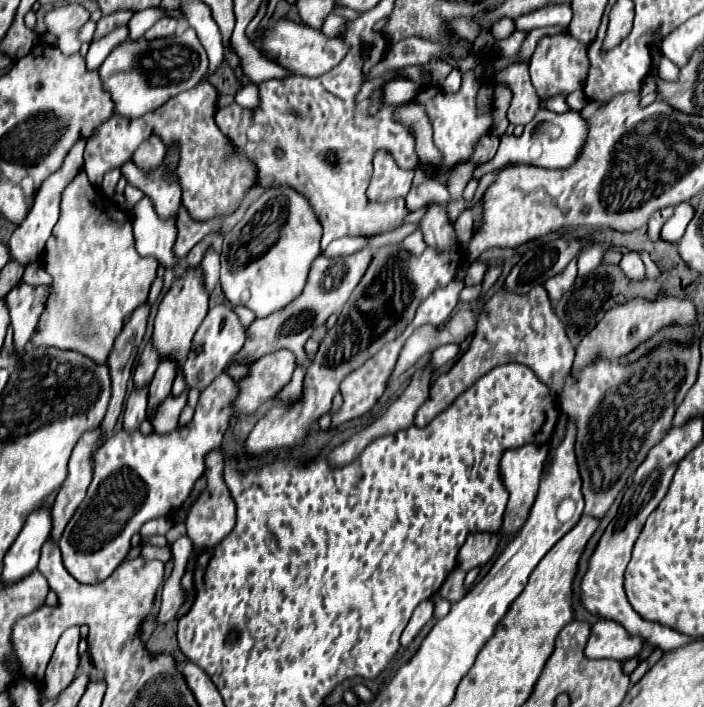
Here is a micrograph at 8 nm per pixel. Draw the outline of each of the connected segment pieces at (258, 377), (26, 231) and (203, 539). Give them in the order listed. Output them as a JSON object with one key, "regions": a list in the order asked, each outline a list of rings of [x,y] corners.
{"regions":[[[[277,350],[251,366],[251,374],[239,382],[235,414],[255,412],[263,402],[271,400],[289,384],[295,368],[295,358],[289,350]]],[[[77,142],[77,144],[73,146],[73,150],[69,150],[69,154],[67,154],[67,158],[65,158],[65,162],[63,162],[63,166],[61,166],[61,170],[57,170],[55,174],[51,174],[51,176],[43,182],[43,186],[41,186],[41,190],[39,190],[39,194],[37,194],[37,198],[35,198],[35,204],[33,204],[29,216],[27,216],[25,222],[13,232],[13,236],[11,236],[11,240],[9,240],[9,246],[11,246],[9,250],[11,250],[11,258],[17,260],[19,264],[29,264],[29,262],[37,260],[37,258],[41,256],[41,252],[45,250],[45,242],[49,240],[51,230],[53,230],[53,226],[55,226],[57,220],[59,220],[61,194],[63,194],[65,186],[81,172],[83,148],[85,148],[85,142]]],[[[213,450],[213,454],[209,454],[209,458],[207,458],[207,470],[205,470],[207,488],[193,502],[193,506],[191,506],[191,510],[187,512],[187,518],[185,518],[187,535],[195,546],[195,552],[189,559],[188,566],[194,566],[195,560],[201,551],[213,548],[235,526],[235,506],[233,506],[233,498],[229,498],[229,490],[225,490],[225,482],[221,478],[221,470],[223,470],[221,450]]]]}

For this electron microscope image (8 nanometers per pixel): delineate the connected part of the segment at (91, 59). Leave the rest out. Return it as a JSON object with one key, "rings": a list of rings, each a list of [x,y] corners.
{"rings":[[[123,26],[123,28],[113,30],[111,34],[99,38],[99,40],[93,40],[91,46],[89,46],[89,52],[87,52],[87,66],[89,66],[91,70],[93,70],[93,68],[97,70],[97,68],[103,64],[103,60],[109,56],[109,52],[111,52],[115,46],[123,44],[127,38],[129,38],[129,30],[127,30],[127,26]]]}

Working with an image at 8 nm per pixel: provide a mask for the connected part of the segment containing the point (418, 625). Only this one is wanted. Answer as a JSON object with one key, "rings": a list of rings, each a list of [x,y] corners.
{"rings":[[[431,600],[421,602],[421,604],[417,606],[417,610],[413,612],[413,616],[411,616],[411,620],[409,620],[409,624],[405,626],[405,630],[403,630],[401,636],[409,636],[409,642],[411,642],[411,640],[415,638],[415,634],[431,620],[431,616],[433,616],[433,602],[431,602]]]}

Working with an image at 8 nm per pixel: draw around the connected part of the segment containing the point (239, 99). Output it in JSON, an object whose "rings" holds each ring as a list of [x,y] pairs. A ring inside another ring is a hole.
{"rings":[[[247,84],[243,86],[237,96],[235,96],[235,102],[241,106],[241,108],[257,108],[259,106],[259,90],[255,84]]]}

